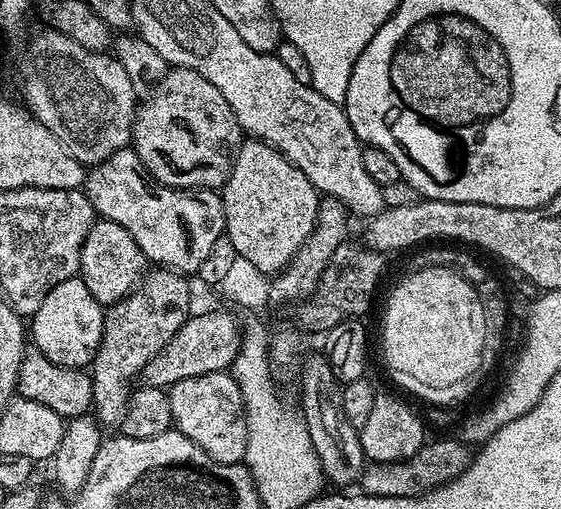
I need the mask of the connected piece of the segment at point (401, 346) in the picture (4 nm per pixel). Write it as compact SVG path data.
M445 265L426 266L402 278L390 290L382 310L382 358L390 369L390 378L410 394L423 398L430 406L453 407L474 390L474 381L482 370L485 346L484 309L472 284L459 271Z

